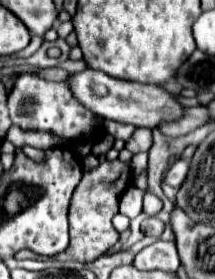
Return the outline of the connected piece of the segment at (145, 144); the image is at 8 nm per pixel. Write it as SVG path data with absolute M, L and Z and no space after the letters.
M137 128L133 136L125 142L125 148L131 150L133 154L149 150L151 148L151 130L149 128Z

